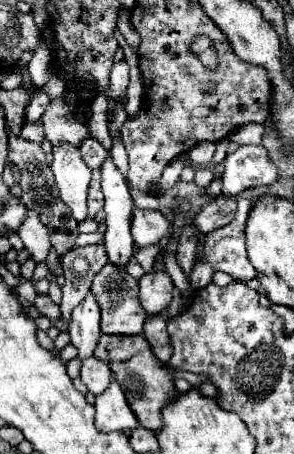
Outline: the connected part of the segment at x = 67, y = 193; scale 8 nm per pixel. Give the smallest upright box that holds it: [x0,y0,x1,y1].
[51,143,91,221]

